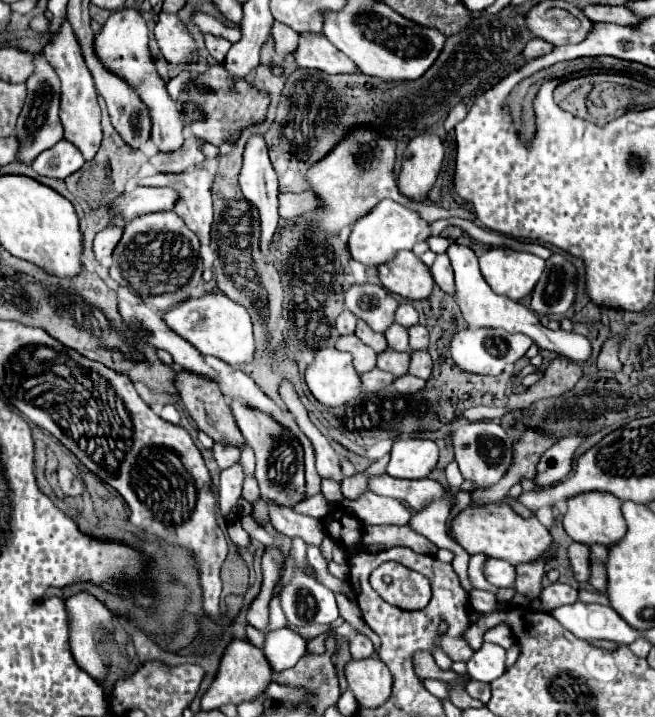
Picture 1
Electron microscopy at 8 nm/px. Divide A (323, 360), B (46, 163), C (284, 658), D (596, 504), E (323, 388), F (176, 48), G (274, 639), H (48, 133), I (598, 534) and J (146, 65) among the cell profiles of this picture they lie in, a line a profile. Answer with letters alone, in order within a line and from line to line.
A E
B
C G
D I
F
H
J

